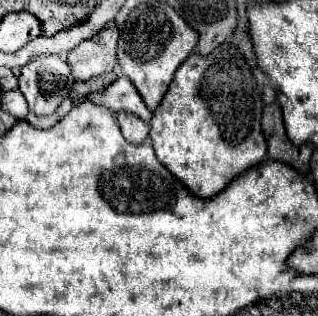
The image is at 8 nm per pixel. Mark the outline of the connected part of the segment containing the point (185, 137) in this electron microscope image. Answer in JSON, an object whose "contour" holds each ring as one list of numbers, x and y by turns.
{"contour":[[233,34,229,40,225,40,223,44,219,44,209,56,199,56,199,54,193,52,193,54,177,68,175,78,173,78,173,82,171,82,167,94,163,96,163,100,159,102,159,106,155,108,153,118,151,118,151,144,153,144,153,148,155,148,157,158,165,164,165,168,167,168,173,176,177,176,177,178,179,178,195,196,199,196,199,198,211,198,211,194,219,194,221,188,225,188,237,174,241,174,241,172,245,172,245,170,249,170,249,168,261,164,261,162,267,158,267,142,265,142,263,130,261,130,261,112,263,112,261,94,263,94,263,88,265,88,265,84,269,82,269,78,261,72,261,68,259,68,259,64,257,64,255,58,253,58,253,62,249,62,249,60,231,44,233,38,235,38,235,34]]}

